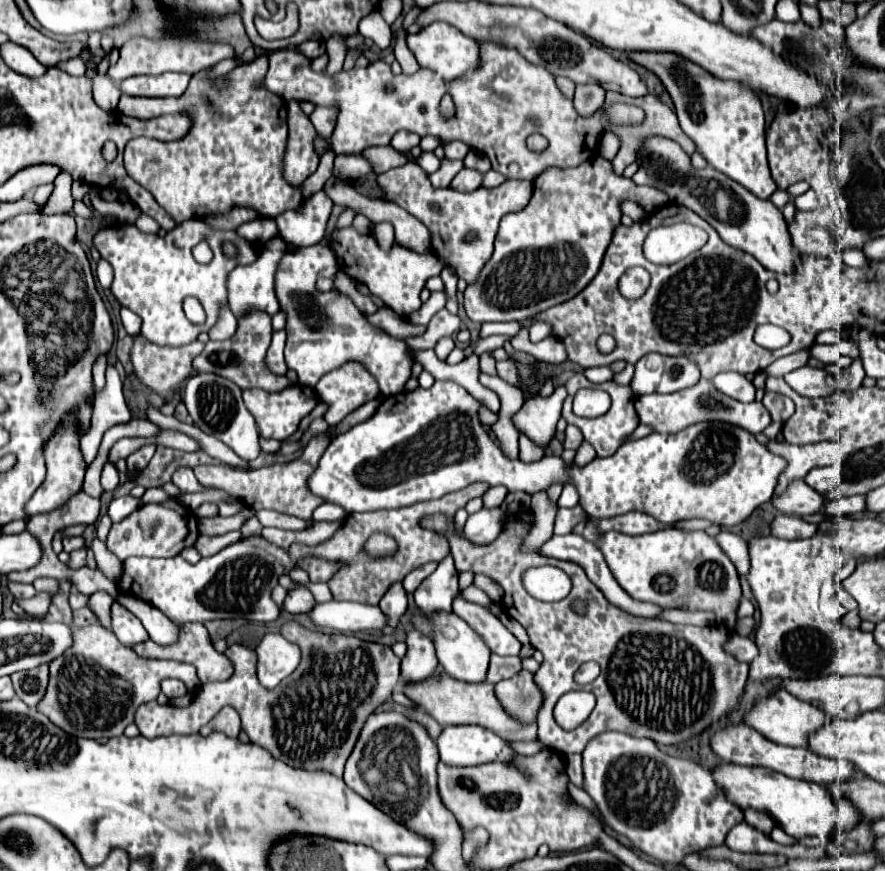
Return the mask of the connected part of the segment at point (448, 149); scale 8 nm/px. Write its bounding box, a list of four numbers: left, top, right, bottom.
[443,141,467,161]

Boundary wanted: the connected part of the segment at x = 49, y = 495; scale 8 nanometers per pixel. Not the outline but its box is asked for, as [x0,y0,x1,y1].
[25,419,85,517]

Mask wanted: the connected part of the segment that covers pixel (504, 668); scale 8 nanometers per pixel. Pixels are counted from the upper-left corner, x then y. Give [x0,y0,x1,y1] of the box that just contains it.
[487,655,523,683]

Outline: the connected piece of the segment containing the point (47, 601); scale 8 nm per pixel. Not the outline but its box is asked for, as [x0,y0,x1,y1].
[15,591,53,615]

